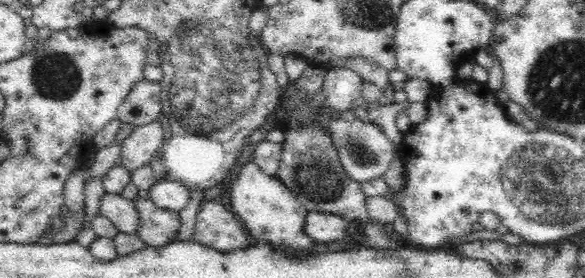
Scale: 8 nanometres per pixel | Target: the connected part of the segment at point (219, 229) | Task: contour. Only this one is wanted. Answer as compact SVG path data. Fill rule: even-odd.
M205 201L197 211L192 240L223 253L230 252L233 249L245 249L249 247L249 242L241 225L240 220L218 201Z

